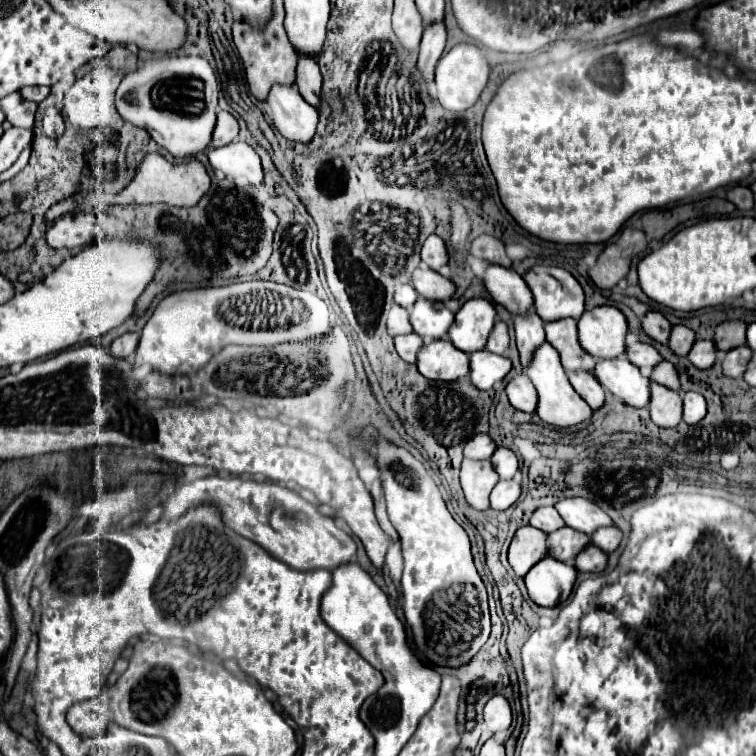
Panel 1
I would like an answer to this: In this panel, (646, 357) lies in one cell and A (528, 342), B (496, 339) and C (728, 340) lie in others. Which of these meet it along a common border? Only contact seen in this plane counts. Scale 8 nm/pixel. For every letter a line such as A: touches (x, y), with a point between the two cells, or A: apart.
A: apart
B: apart
C: apart

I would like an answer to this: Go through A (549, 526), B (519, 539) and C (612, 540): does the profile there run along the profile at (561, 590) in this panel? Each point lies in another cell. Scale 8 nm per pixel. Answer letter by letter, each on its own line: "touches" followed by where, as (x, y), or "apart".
A: apart
B: touches (534, 564)
C: apart

